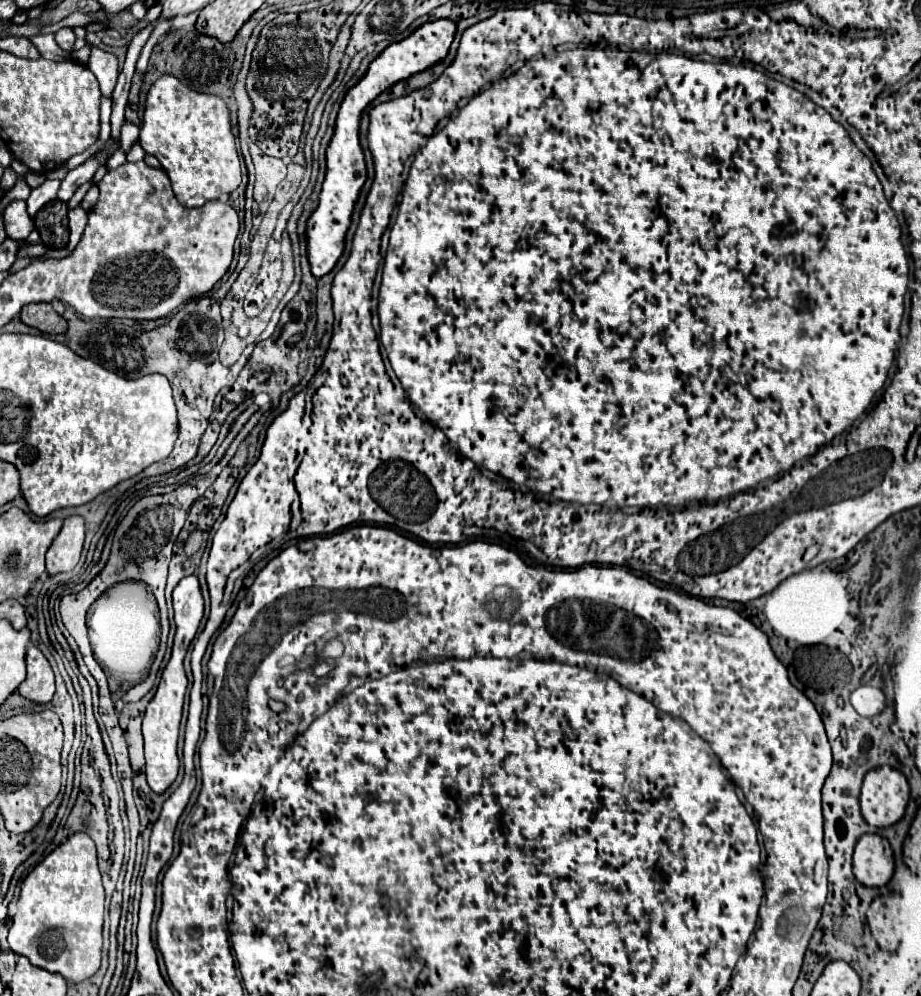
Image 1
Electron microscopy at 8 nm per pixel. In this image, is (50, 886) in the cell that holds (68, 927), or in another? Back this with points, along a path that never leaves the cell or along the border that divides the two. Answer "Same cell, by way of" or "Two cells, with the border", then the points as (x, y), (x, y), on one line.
Same cell, by way of (60, 907)

